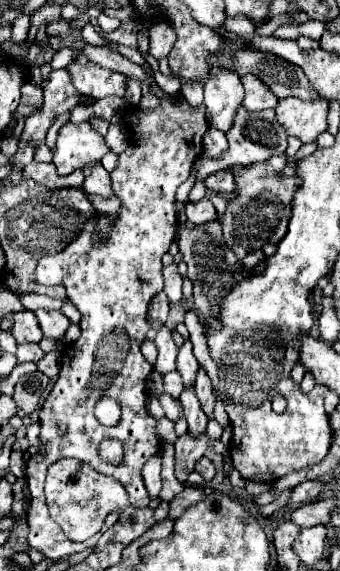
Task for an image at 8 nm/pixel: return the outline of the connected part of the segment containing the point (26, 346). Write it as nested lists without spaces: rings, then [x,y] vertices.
[[[22,343],[22,345],[18,345],[18,349],[16,349],[16,359],[18,359],[18,363],[24,363],[24,361],[34,361],[34,363],[38,363],[40,359],[42,359],[42,349],[36,345],[36,343]]]

